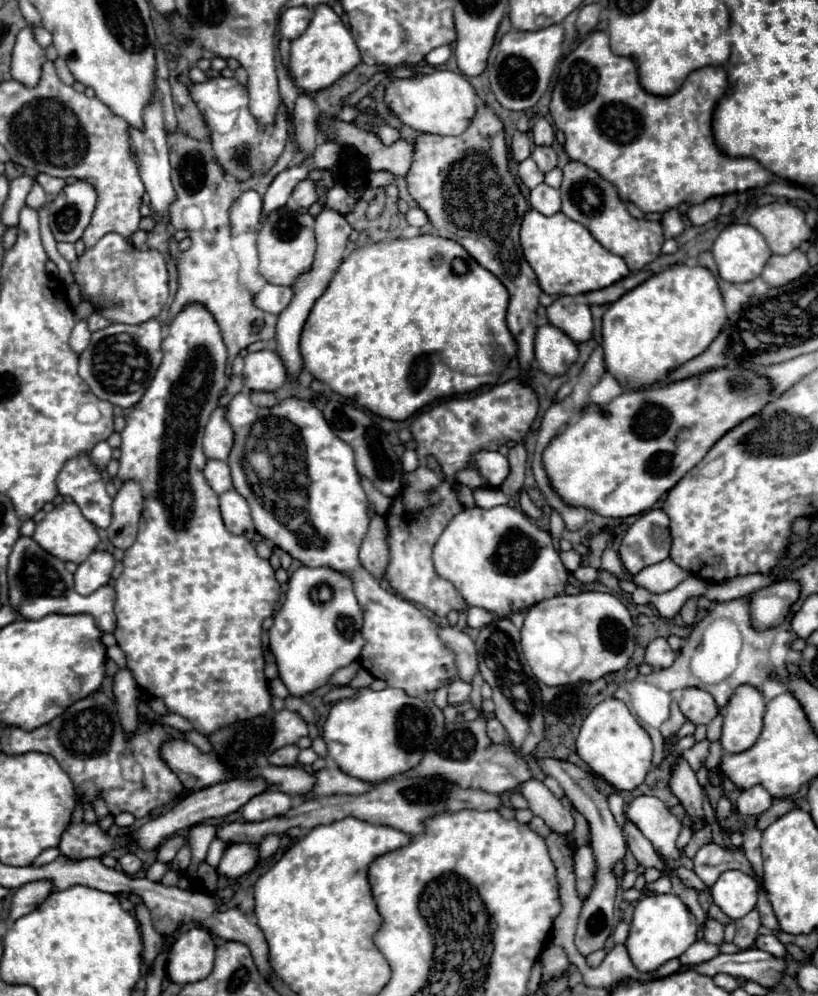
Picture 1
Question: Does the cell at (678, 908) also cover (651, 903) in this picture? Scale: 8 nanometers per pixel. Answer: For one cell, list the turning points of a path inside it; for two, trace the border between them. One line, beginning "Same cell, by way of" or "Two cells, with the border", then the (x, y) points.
Same cell, by way of (654, 912)

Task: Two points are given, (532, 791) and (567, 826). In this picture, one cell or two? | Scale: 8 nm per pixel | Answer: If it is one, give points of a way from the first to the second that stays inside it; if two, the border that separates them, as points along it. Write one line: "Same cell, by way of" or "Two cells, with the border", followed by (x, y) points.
Same cell, by way of (551, 807)

